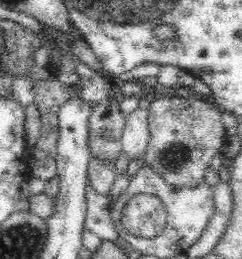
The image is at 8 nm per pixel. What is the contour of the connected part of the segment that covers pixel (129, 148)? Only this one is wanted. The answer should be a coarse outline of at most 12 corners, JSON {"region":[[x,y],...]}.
{"region":[[149,110],[126,117],[122,149],[129,158],[145,155],[150,138]]}

